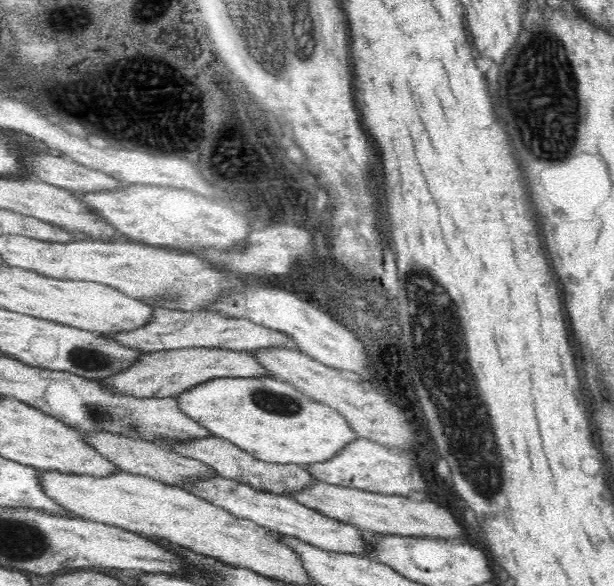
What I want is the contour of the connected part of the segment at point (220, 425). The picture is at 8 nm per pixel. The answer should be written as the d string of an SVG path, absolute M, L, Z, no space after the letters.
M274 376L212 378L178 394L182 412L214 436L234 443L254 458L278 464L316 464L334 458L359 436L332 407L316 402Z

